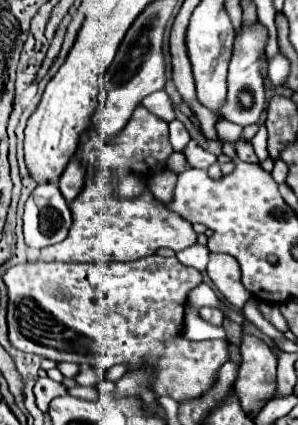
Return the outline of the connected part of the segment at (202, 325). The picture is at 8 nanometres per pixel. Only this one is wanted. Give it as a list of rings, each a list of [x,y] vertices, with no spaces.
[[[186,306],[186,318],[184,318],[184,338],[186,340],[206,340],[206,338],[226,338],[224,328],[216,328],[208,322],[204,322],[198,312],[190,306]]]

